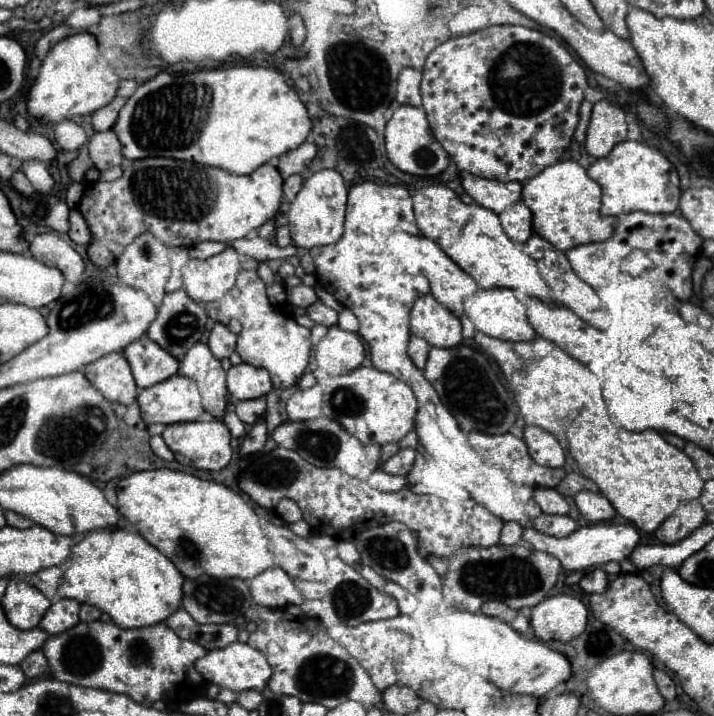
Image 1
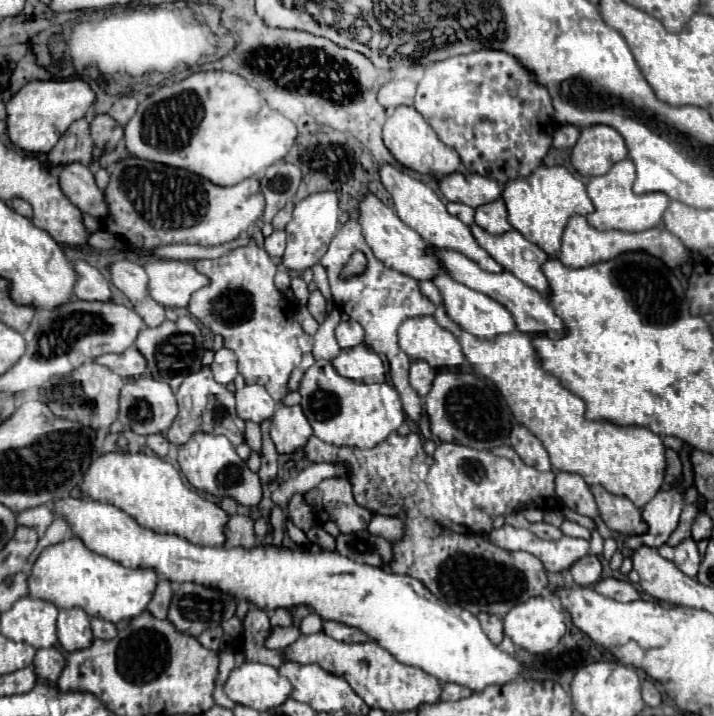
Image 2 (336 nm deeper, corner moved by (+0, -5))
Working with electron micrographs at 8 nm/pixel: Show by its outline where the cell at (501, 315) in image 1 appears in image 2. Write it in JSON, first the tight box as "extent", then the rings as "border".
{"extent":[434,276,516,340],"border":[[[438,276],[438,280],[434,280],[434,284],[440,288],[442,292],[442,298],[444,298],[444,308],[448,312],[448,316],[462,324],[462,328],[466,328],[466,332],[478,336],[478,338],[486,338],[486,340],[492,340],[496,338],[498,334],[508,334],[508,332],[514,332],[516,330],[516,324],[514,324],[514,318],[512,314],[496,300],[492,300],[490,296],[482,294],[482,292],[476,292],[456,280],[452,280],[450,276]]]}

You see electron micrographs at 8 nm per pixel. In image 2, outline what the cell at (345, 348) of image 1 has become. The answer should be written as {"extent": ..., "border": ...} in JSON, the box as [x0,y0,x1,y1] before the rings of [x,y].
{"extent":[332,344,384,382],"border":[[[364,344],[342,350],[342,354],[332,360],[332,366],[340,376],[356,382],[384,382],[384,364],[380,356],[374,350],[368,350]]]}

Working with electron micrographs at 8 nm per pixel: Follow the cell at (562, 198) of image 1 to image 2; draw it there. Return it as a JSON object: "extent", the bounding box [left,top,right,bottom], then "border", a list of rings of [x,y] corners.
{"extent":[502,166,594,256],"border":[[[538,166],[528,178],[512,180],[504,184],[502,198],[508,208],[508,220],[514,230],[522,232],[526,240],[538,244],[548,256],[560,252],[564,228],[572,216],[588,216],[594,212],[594,204],[586,194],[584,182],[564,166]]]}

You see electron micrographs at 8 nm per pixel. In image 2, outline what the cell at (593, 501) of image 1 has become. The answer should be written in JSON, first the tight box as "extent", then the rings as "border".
{"extent":[556,472,600,518],"border":[[[558,472],[556,474],[556,494],[562,498],[564,506],[568,506],[570,510],[574,510],[582,516],[588,516],[588,518],[600,516],[596,500],[594,500],[588,484],[582,480],[582,476]]]}

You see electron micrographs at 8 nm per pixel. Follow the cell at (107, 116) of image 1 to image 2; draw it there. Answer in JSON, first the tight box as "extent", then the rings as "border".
{"extent":[108,96,138,126],"border":[[[122,96],[122,98],[118,98],[118,100],[114,102],[114,106],[110,108],[108,114],[110,114],[120,126],[124,126],[124,124],[134,116],[136,106],[138,106],[138,102],[136,102],[132,96]]]}

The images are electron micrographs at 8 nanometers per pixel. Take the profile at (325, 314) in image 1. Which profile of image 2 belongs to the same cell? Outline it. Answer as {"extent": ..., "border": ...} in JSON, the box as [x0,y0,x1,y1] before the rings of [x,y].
{"extent":[336,320,364,348],"border":[[[346,320],[346,322],[340,322],[336,326],[336,340],[340,344],[340,348],[352,348],[354,344],[360,344],[364,342],[364,330],[358,322],[354,320]]]}

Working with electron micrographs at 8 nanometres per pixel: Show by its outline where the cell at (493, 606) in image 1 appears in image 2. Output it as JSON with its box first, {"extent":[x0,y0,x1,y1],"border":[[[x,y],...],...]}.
{"extent":[478,614,504,644],"border":[[[478,614],[478,620],[486,632],[486,636],[490,636],[490,640],[494,640],[494,644],[500,644],[504,638],[504,622],[502,618],[494,616],[494,614]]]}

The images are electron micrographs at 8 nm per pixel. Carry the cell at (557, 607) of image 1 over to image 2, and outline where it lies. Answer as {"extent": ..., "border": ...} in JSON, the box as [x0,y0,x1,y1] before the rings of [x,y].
{"extent":[506,596,566,654],"border":[[[536,596],[516,604],[506,616],[506,636],[528,652],[542,654],[552,650],[566,632],[566,614],[550,600]]]}

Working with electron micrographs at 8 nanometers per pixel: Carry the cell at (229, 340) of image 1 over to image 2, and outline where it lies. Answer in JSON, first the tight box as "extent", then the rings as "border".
{"extent":[212,348,238,384],"border":[[[220,348],[214,356],[212,362],[212,372],[214,372],[214,380],[218,380],[220,384],[228,384],[234,380],[234,376],[238,374],[236,370],[236,354],[230,348]]]}

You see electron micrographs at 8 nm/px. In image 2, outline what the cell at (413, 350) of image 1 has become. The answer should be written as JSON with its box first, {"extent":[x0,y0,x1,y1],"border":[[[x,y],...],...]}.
{"extent":[410,360,436,396],"border":[[[412,360],[412,364],[410,364],[410,384],[420,396],[426,396],[430,392],[434,376],[436,376],[436,370],[430,368],[424,360]]]}

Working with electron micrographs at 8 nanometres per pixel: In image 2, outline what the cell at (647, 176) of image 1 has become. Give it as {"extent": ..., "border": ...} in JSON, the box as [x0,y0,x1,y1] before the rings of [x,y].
{"extent":[586,158,670,232],"border":[[[630,158],[616,162],[608,174],[590,178],[586,190],[590,200],[594,202],[594,212],[588,218],[590,224],[598,230],[624,230],[624,232],[640,232],[646,228],[654,228],[662,222],[662,216],[670,204],[670,198],[664,192],[648,192],[648,194],[634,194],[632,182],[636,178],[634,162]]]}

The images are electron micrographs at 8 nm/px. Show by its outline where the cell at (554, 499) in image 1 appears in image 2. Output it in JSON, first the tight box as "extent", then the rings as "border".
{"extent":[560,520,590,540],"border":[[[564,520],[562,526],[560,526],[560,530],[562,530],[562,534],[566,534],[566,536],[576,536],[576,538],[584,538],[584,540],[590,538],[590,530],[582,528],[582,526],[576,524],[576,522],[568,522],[568,520]]]}

